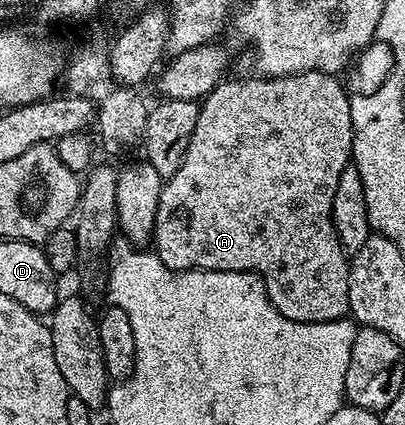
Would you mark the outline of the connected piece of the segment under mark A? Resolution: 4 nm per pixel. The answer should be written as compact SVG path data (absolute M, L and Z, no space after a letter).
M317 71L290 73L284 77L264 77L254 75L244 81L224 79L208 97L203 98L197 115L197 127L193 127L193 139L189 139L189 147L185 151L185 159L181 159L181 167L172 177L162 182L160 201L156 207L154 223L153 251L170 269L208 269L209 271L237 271L238 273L257 273L263 278L269 299L273 307L285 319L293 319L301 323L329 323L342 321L349 313L349 275L351 266L349 254L339 242L337 231L331 218L331 200L337 191L337 183L341 179L341 171L352 160L351 140L355 132L351 126L351 97L343 90L338 76Z

